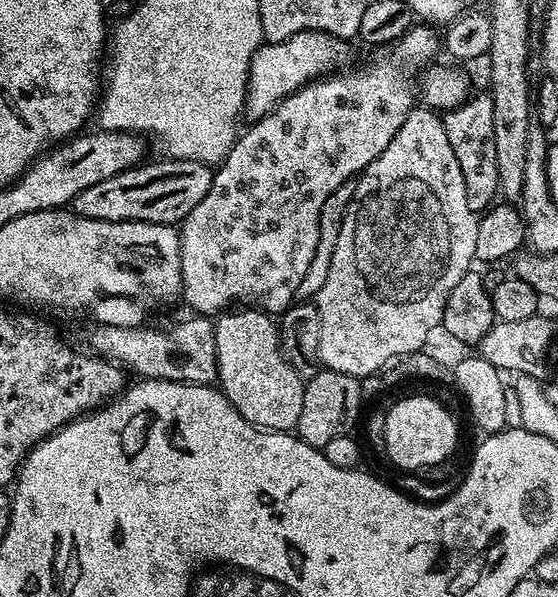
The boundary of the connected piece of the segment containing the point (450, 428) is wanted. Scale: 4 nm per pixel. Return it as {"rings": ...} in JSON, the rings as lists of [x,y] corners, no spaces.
{"rings":[[[407,395],[386,408],[385,455],[403,473],[419,473],[422,467],[435,467],[455,451],[459,443],[459,427],[451,411],[431,395]]]}

